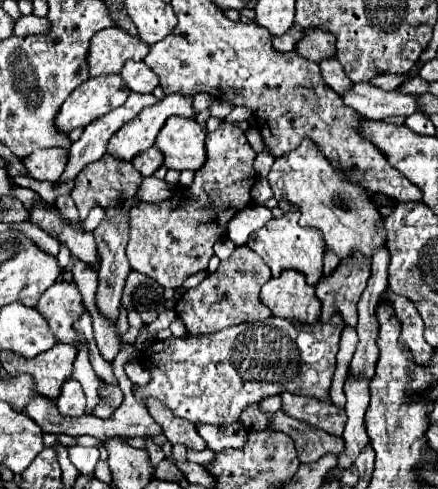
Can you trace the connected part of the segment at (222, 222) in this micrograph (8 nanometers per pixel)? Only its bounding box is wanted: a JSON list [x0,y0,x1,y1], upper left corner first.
[126,122,256,290]

